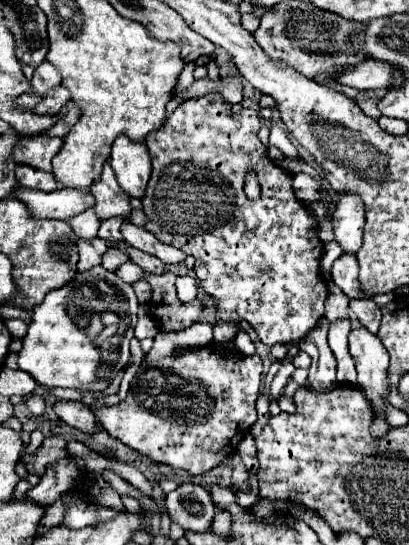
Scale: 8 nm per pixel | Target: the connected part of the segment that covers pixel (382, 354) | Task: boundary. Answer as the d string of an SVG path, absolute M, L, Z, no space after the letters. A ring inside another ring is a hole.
M364 326L350 332L348 344L358 370L358 386L362 386L360 390L364 392L364 396L368 396L368 400L372 402L372 410L376 412L372 434L384 436L388 424L382 416L380 404L388 394L388 350L384 348L382 340L376 334L368 332Z

